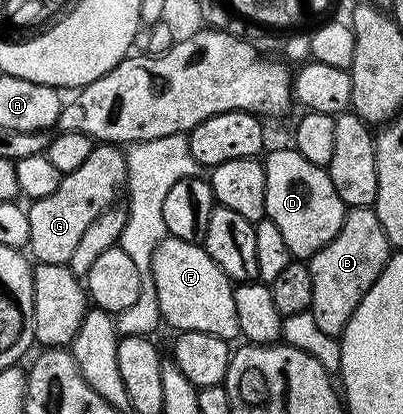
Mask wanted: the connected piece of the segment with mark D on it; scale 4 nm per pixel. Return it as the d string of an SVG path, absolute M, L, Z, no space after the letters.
M289 145L271 151L263 159L267 177L265 218L275 221L294 260L309 261L340 232L347 212L346 205L339 193L335 193L335 185L331 185L326 168L311 165L307 157Z

